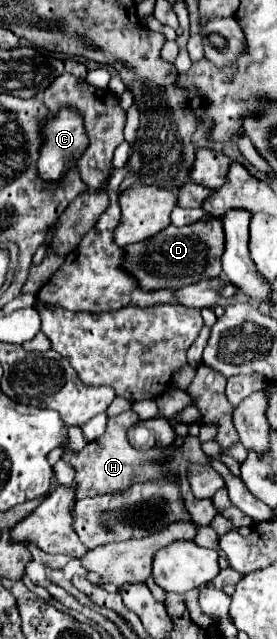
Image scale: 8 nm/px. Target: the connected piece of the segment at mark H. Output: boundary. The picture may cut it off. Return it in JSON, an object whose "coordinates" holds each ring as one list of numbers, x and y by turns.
{"coordinates":[[123,412,115,418,109,418,107,422,107,430,105,434,87,444,83,450,79,452,65,452,61,458,75,468,75,490,77,490,77,500,85,498,85,496,97,496,97,494,113,494,117,490,127,490,133,482,141,482,141,480,153,480,153,478,163,478,167,470,173,470,177,475,179,486,184,500,185,509,190,514,192,521,199,524,199,526,209,525,216,515,216,510,213,506,212,499,197,499,192,493,187,474,189,468,193,464,211,464,209,456,203,454,201,450,201,443,208,439,215,439,217,435,217,426,214,424,200,425,200,433,198,436,187,436,185,438,185,446,181,452,173,454,169,460,161,460,161,462,153,462,155,458,159,458,163,454,161,448,157,450,147,450,147,452,139,452,133,450,133,446,129,446,127,436,125,436,125,428,137,424,139,418,137,414]]}

